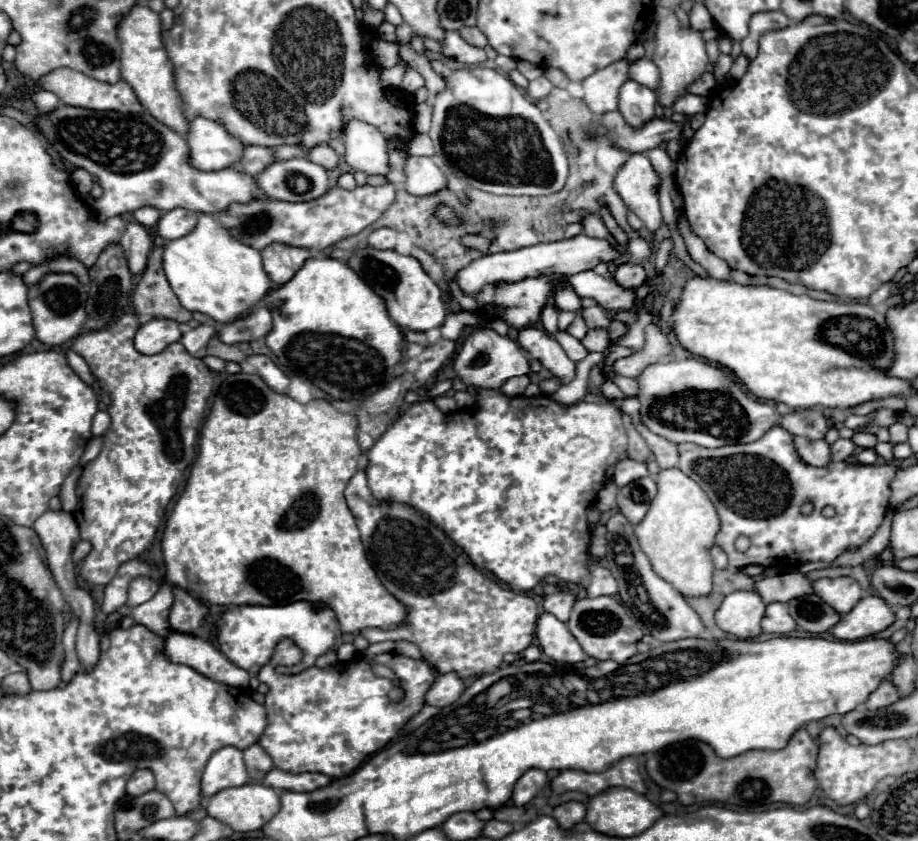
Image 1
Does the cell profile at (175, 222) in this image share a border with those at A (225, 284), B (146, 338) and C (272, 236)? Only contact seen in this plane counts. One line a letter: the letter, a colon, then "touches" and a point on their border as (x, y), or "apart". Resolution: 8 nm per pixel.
A: touches (186, 233)
B: apart
C: apart

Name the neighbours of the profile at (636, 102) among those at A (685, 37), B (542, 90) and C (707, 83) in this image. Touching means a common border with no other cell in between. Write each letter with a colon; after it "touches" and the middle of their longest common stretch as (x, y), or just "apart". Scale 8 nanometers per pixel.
A: touches (656, 97)
B: apart
C: apart

